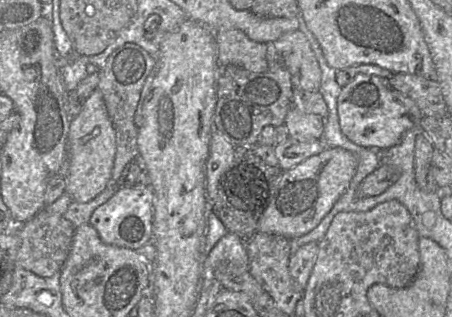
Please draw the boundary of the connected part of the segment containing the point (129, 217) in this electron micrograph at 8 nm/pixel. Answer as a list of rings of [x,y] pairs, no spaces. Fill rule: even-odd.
[[[120,187],[105,203],[98,206],[88,222],[108,245],[138,249],[152,238],[153,192],[150,187]]]

